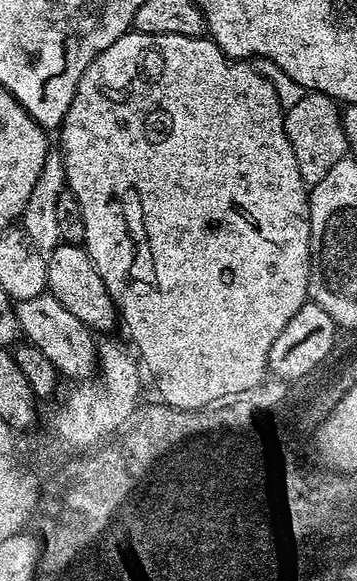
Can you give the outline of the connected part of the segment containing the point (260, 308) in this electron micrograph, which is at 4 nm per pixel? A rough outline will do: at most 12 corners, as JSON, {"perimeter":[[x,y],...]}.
{"perimeter":[[129,30],[58,155],[172,408],[263,384],[308,300],[274,86]]}

